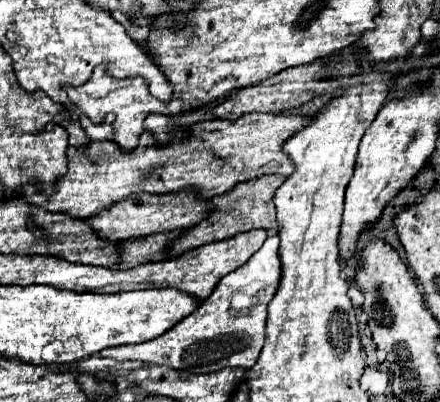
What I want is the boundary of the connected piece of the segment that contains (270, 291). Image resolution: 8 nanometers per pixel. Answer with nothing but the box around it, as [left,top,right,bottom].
[101,235,281,373]

